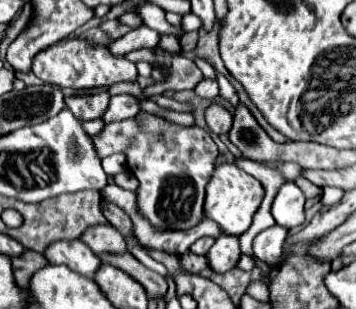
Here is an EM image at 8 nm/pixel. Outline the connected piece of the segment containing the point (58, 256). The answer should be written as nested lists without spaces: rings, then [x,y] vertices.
[[[81,240],[55,242],[45,250],[45,256],[51,264],[65,264],[67,268],[89,278],[93,278],[99,266],[103,264],[101,258],[93,250],[89,250],[89,246],[85,246]]]

